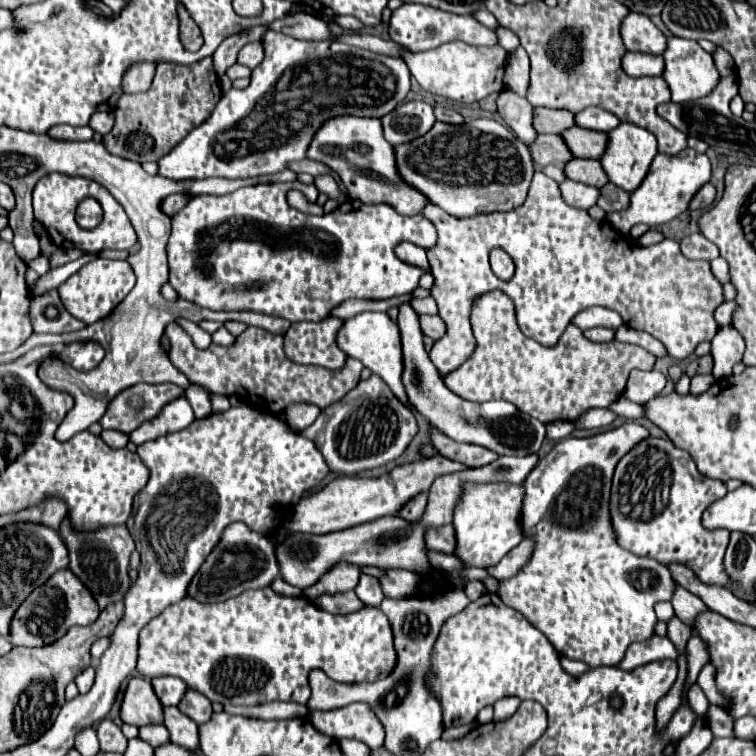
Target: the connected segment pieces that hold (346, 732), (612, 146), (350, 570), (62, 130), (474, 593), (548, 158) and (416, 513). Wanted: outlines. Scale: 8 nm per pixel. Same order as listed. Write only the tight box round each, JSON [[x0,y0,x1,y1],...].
[[309,703,383,749],[599,123,657,193],[303,563,361,601],[47,125,93,141],[465,581,485,601],[531,135,573,167],[401,493,427,521]]

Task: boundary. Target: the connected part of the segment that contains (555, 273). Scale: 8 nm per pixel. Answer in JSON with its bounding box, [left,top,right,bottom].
[423,171,723,377]

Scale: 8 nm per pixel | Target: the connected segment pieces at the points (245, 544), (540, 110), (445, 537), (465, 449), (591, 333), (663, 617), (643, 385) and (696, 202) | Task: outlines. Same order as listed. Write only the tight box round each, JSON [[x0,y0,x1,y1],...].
[[189,523,279,603],[533,107,575,133],[425,525,457,553],[429,427,499,467],[583,327,615,343],[655,601,675,621],[625,369,667,403],[689,183,717,209]]

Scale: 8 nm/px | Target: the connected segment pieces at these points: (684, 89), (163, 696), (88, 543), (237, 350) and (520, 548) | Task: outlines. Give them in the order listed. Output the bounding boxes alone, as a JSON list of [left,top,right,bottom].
[[663,37,721,103],[151,677,189,705],[61,519,135,609],[165,323,363,415],[487,539,533,581]]

